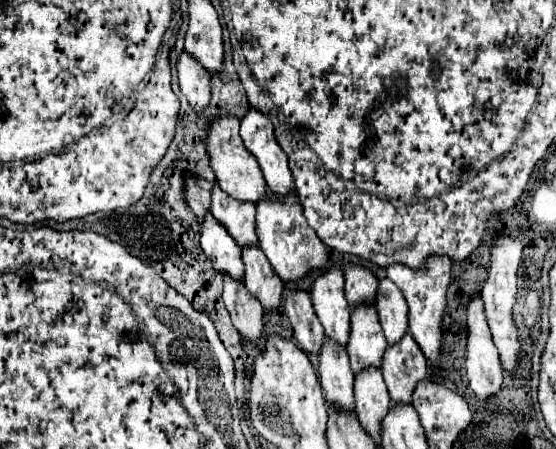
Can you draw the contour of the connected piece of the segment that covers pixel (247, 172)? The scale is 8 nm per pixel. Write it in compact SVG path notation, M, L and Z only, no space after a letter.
M219 115L211 121L207 127L205 149L211 159L211 169L223 191L241 201L259 201L265 195L265 179L259 171L257 159L247 151L247 147L243 147L243 139L239 135L239 119L235 115Z

